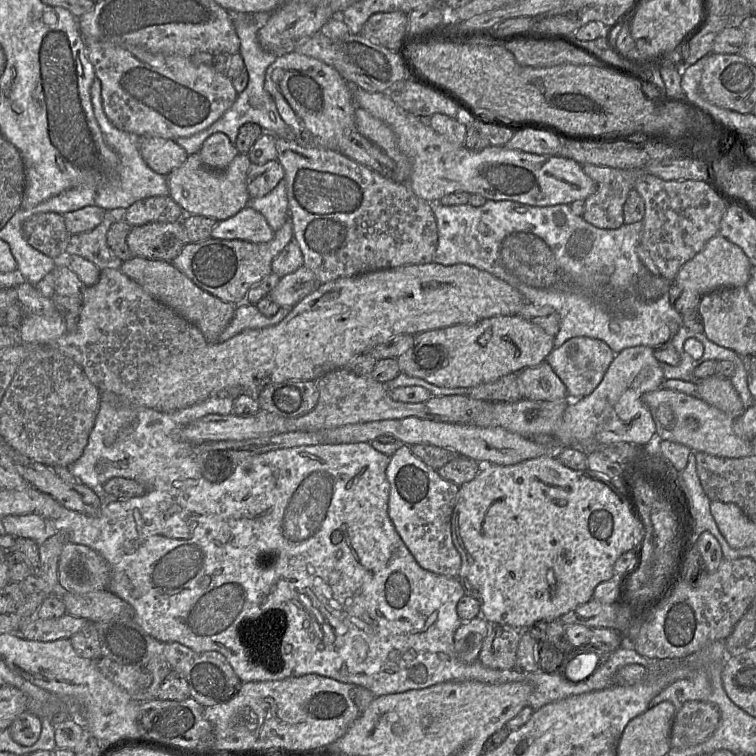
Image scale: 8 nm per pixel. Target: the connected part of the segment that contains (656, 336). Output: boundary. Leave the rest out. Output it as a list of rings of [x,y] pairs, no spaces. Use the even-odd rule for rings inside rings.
[[[487,200],[483,206],[470,204],[445,206],[433,205],[438,228],[438,244],[433,262],[450,266],[467,264],[486,271],[517,289],[534,305],[550,306],[560,317],[560,329],[555,336],[554,348],[562,346],[575,337],[588,337],[605,342],[616,354],[635,346],[655,348],[672,345],[680,356],[679,364],[670,366],[661,363],[665,380],[679,379],[697,384],[694,370],[704,361],[732,361],[739,355],[734,351],[711,342],[704,333],[695,333],[684,326],[683,315],[670,303],[669,294],[647,302],[639,298],[636,290],[637,278],[648,272],[637,255],[637,246],[643,222],[624,224],[618,229],[601,229],[575,215],[569,204],[553,206],[531,206],[510,200]],[[688,339],[696,339],[703,346],[702,357],[693,359],[684,350]]]

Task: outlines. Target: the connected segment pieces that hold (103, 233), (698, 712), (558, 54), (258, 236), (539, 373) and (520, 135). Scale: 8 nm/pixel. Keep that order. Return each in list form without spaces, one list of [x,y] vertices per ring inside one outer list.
[[[106,210],[102,222],[93,230],[70,236],[66,255],[81,256],[94,263],[100,271],[120,269],[122,261],[114,255],[107,245],[107,232],[114,223],[111,211]]]
[[[686,701],[676,712],[670,734],[671,748],[687,748],[707,740],[718,727],[720,711],[709,702]]]
[[[517,40],[504,44],[524,66],[535,68],[552,67],[561,64],[598,64],[582,50],[560,41]]]
[[[246,206],[237,214],[218,221],[211,232],[211,238],[222,240],[244,240],[252,243],[266,243],[275,232],[265,217],[255,209]]]
[[[547,362],[517,373],[524,399],[556,401],[568,398],[565,384]]]
[[[525,129],[514,133],[505,147],[540,155],[560,155],[560,140],[554,134],[534,129]]]

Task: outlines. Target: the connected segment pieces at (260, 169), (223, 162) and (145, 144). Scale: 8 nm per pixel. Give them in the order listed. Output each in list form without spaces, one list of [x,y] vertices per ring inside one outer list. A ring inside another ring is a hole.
[[[278,159],[263,165],[251,164],[247,173],[247,191],[250,198],[264,197],[270,193],[285,175]]]
[[[215,133],[204,141],[197,154],[206,167],[224,170],[239,154],[239,151],[227,135]]]
[[[140,136],[140,154],[156,173],[167,176],[187,159],[187,152],[174,140],[154,136]]]

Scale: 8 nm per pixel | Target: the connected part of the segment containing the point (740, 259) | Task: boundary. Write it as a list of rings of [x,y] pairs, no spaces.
[[[717,234],[698,254],[679,269],[673,282],[704,295],[726,287],[745,287],[750,279],[751,267],[751,263],[740,247]]]

